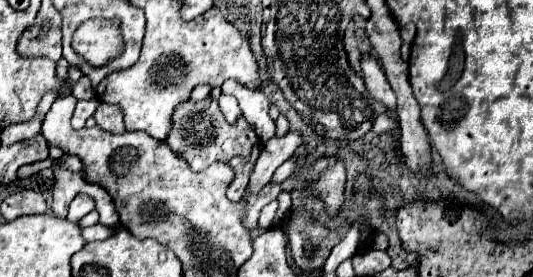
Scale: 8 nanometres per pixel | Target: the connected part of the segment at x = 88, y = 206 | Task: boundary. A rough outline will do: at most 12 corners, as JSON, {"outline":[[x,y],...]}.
{"outline":[[77,194],[69,206],[69,220],[77,222],[95,208],[95,200]]}

